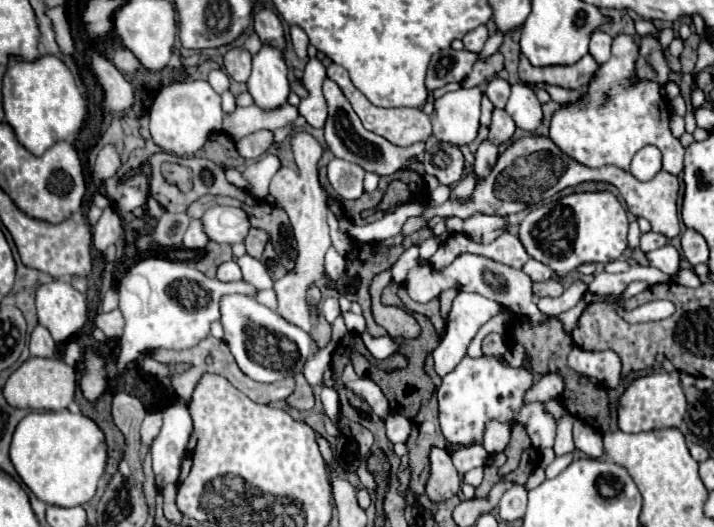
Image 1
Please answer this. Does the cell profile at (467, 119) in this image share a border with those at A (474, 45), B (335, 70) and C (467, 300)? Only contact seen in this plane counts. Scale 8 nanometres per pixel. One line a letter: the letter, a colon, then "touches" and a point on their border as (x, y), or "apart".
A: apart
B: touches (431, 126)
C: apart

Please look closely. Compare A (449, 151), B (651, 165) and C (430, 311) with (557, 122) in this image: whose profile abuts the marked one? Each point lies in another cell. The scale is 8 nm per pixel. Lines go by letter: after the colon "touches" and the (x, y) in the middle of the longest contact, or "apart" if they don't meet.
A: apart
B: touches (643, 147)
C: apart

